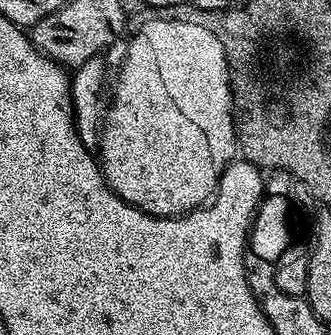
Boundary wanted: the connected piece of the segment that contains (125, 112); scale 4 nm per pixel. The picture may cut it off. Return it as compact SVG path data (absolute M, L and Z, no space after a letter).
M139 29L128 42L120 75L117 76L116 87L112 90L112 103L107 103L106 113L102 118L98 161L108 186L119 198L142 212L153 214L155 218L175 218L192 210L199 210L211 199L220 184L222 168L237 157L238 143L236 130L196 128L182 114L176 112L176 106L170 102L172 96L170 92L166 92L166 84L162 82L154 42L156 40L152 40Z

